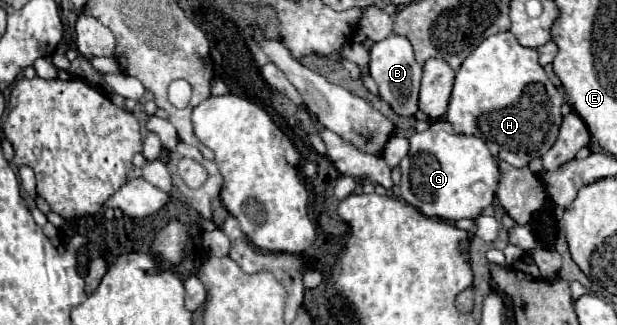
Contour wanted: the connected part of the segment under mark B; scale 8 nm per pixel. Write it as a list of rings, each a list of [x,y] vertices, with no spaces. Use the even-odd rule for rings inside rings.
[[[395,33],[389,35],[385,41],[373,43],[371,47],[371,77],[379,87],[379,97],[393,109],[395,115],[401,117],[415,117],[419,111],[419,85],[421,85],[421,65],[413,57],[413,49],[405,37],[397,37]]]

